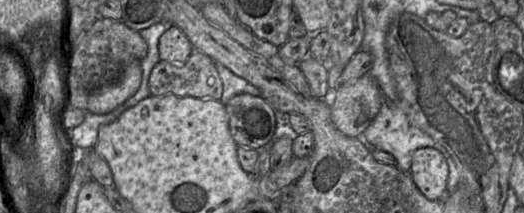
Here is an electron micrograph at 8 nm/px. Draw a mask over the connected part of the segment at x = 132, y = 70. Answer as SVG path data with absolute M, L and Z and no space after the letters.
M134 59L118 80L90 92L86 112L98 115L112 112L138 91L141 82L141 60Z

